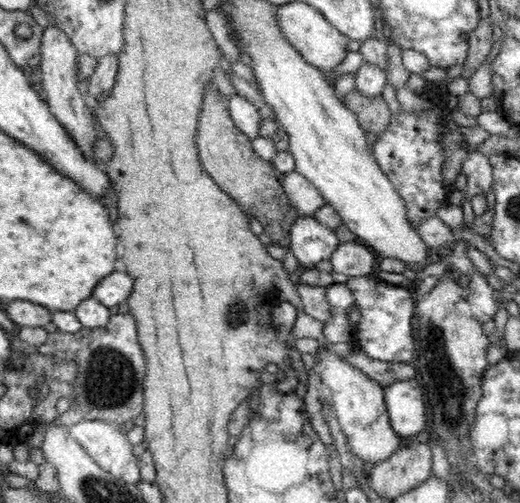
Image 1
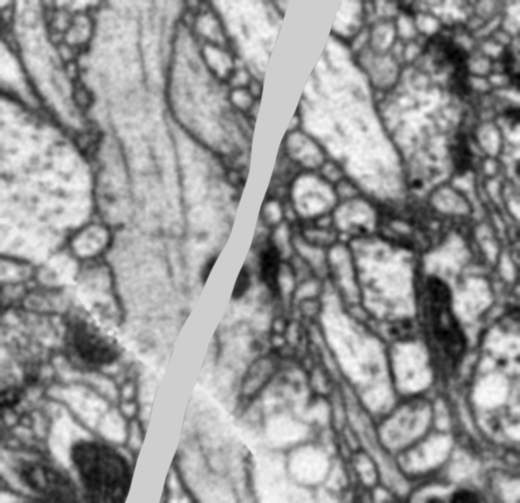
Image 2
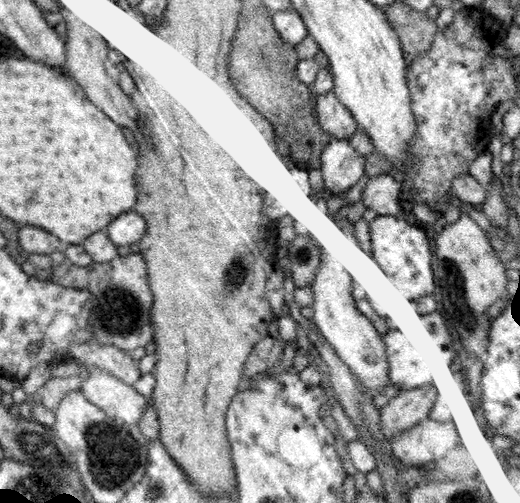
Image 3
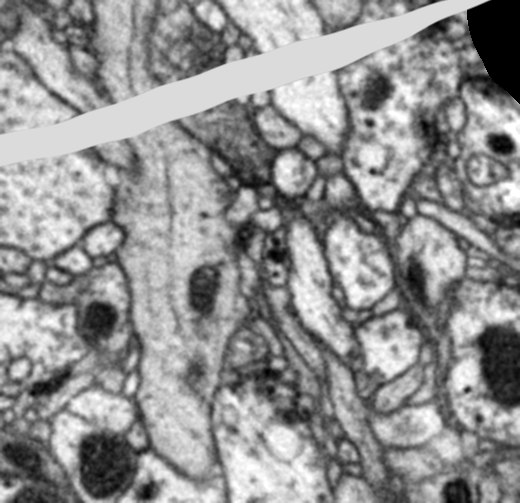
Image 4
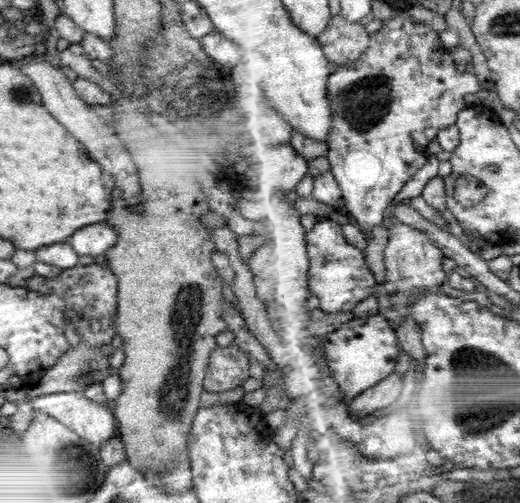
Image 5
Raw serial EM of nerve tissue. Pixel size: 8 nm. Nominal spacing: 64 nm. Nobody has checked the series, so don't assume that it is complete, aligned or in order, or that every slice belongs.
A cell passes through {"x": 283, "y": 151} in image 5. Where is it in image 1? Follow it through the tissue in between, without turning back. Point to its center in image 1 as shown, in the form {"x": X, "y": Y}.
{"x": 311, "y": 241}

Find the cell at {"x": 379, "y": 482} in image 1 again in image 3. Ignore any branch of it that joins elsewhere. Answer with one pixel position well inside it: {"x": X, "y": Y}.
{"x": 412, "y": 407}

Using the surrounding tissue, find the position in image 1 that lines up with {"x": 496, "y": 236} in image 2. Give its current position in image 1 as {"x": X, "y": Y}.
{"x": 487, "y": 274}

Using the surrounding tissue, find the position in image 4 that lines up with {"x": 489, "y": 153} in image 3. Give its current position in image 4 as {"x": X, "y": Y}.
{"x": 438, "y": 149}

